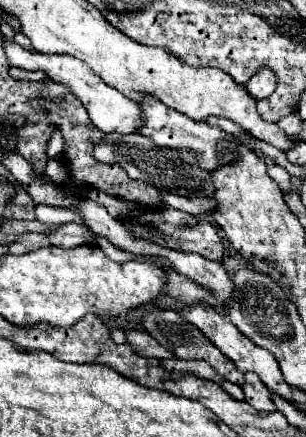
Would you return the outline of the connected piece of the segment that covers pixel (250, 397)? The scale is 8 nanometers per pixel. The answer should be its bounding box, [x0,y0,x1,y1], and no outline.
[242,373,276,413]

